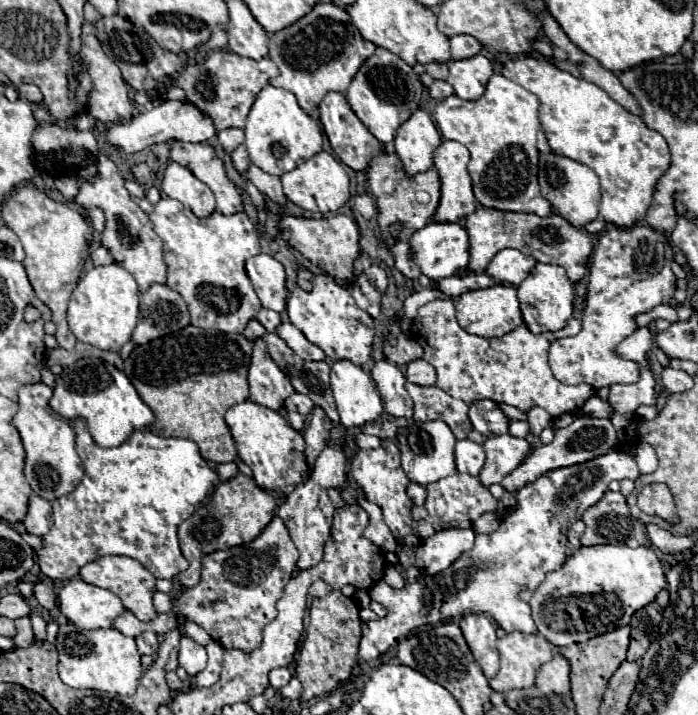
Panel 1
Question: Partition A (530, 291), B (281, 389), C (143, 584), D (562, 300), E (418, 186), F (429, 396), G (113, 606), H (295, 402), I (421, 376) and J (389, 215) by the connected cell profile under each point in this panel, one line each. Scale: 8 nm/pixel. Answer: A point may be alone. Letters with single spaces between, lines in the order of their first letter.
A D
B
C
E J
F
G
H
I

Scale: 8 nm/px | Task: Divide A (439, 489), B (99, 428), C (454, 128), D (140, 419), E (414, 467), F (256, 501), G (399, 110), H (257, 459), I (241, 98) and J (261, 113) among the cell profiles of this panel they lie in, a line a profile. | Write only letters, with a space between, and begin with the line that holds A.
A
B D
C
E
F
G
H
I
J

